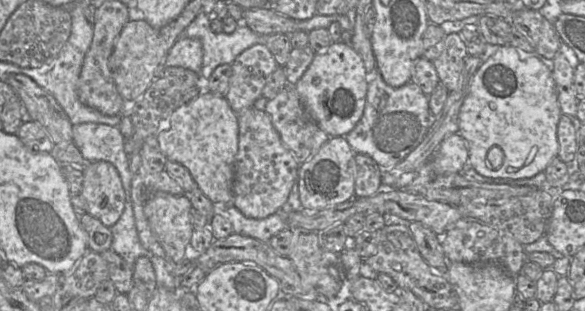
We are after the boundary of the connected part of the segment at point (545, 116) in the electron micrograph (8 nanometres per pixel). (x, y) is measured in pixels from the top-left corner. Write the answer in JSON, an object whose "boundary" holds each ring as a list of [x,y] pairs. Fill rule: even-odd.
{"boundary":[[[511,45],[499,46],[495,53],[491,55],[475,72],[469,93],[463,101],[459,112],[458,134],[461,135],[468,147],[468,163],[480,175],[489,178],[510,178],[522,179],[531,178],[540,172],[544,172],[551,160],[558,156],[559,142],[557,138],[557,127],[561,118],[561,109],[557,99],[556,83],[553,73],[541,61],[536,53],[525,53]]]}

